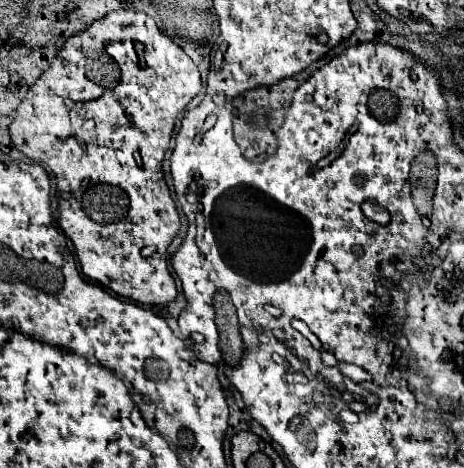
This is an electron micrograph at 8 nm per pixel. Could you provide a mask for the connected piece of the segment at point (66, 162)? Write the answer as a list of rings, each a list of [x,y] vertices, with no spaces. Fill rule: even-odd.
[[[114,10],[102,20],[90,24],[90,30],[84,30],[66,42],[52,66],[40,76],[36,86],[30,88],[24,102],[16,110],[14,122],[10,124],[12,138],[36,138],[34,142],[24,140],[20,150],[24,154],[34,150],[36,160],[50,166],[50,170],[56,174],[58,192],[62,194],[60,228],[74,242],[84,276],[102,284],[114,294],[132,298],[140,304],[170,304],[178,294],[174,278],[168,270],[166,250],[180,230],[180,216],[164,182],[162,160],[178,114],[190,104],[200,88],[202,80],[194,62],[178,44],[158,30],[148,14]],[[92,60],[94,80],[90,80],[86,74]],[[66,98],[74,102],[72,108],[64,104]],[[86,120],[94,120],[92,130],[82,128]],[[136,150],[140,152],[142,164],[138,164],[134,158]],[[84,182],[88,182],[88,190],[80,194]],[[148,246],[154,248],[154,254],[142,254],[142,250]]]

